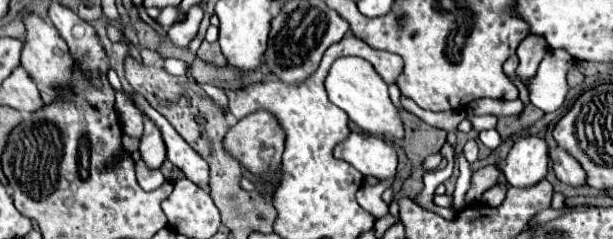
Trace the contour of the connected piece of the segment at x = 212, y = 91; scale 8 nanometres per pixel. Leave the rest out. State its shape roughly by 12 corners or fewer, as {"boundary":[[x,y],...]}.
{"boundary":[[190,68],[187,71],[190,79],[205,93],[217,101],[227,111],[227,99],[221,89],[209,83],[198,83],[191,78]]}

